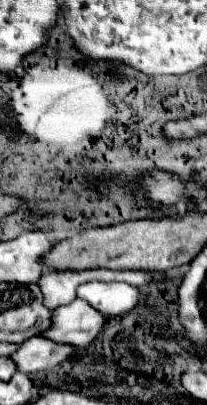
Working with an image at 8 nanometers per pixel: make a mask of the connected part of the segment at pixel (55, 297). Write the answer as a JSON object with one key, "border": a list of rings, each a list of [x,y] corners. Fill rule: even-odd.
{"border":[[[95,268],[95,270],[81,270],[81,272],[55,272],[55,270],[45,270],[41,274],[41,282],[37,286],[41,288],[45,296],[45,304],[49,304],[49,310],[55,310],[59,306],[71,304],[75,300],[75,290],[79,284],[85,282],[127,282],[133,286],[145,286],[151,282],[163,280],[165,274],[149,274],[149,272],[119,272],[119,270],[105,270],[105,268]]]}

